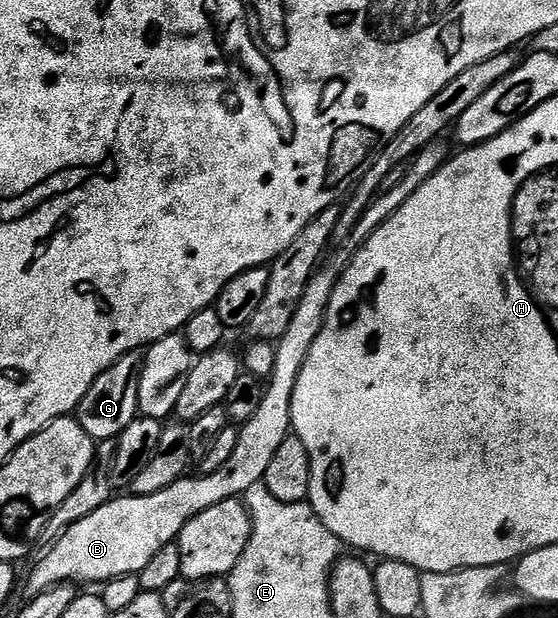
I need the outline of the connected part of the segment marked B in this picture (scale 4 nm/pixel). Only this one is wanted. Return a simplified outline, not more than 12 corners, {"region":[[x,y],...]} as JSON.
{"region":[[427,144],[314,271],[263,404],[210,474],[114,497],[34,564],[26,595],[138,575],[189,518],[265,481],[335,284],[441,165]]}

